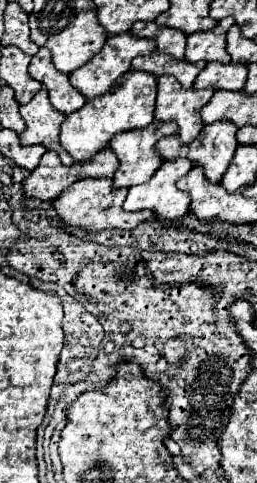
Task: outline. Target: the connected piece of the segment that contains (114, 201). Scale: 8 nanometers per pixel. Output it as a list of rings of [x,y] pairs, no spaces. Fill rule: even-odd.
[[[81,179],[79,183],[73,183],[63,195],[59,195],[59,199],[53,201],[53,207],[57,209],[57,213],[61,215],[61,219],[67,225],[83,227],[87,231],[103,231],[103,229],[111,229],[111,227],[135,229],[139,223],[155,217],[155,215],[151,215],[151,211],[135,211],[135,213],[123,211],[123,201],[127,197],[127,189],[115,191],[115,187],[111,187],[111,183],[113,183],[111,179]]]

